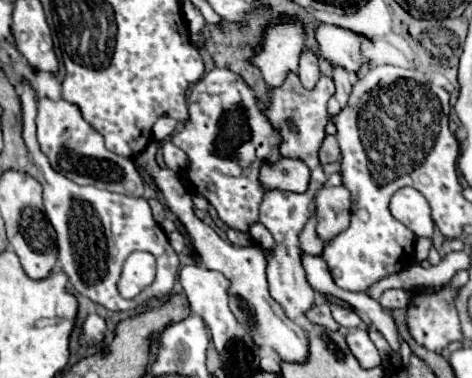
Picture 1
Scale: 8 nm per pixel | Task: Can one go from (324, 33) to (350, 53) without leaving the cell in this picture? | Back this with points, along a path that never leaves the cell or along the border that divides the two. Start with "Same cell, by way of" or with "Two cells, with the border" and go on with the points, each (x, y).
Same cell, by way of (338, 44)

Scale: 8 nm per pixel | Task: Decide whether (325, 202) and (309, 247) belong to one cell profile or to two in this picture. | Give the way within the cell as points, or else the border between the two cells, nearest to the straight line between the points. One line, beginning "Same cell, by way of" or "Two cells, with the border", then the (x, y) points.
Two cells, with the border (313, 215), (315, 215), (316, 217), (316, 232), (319, 234), (319, 237), (323, 239), (325, 243)

